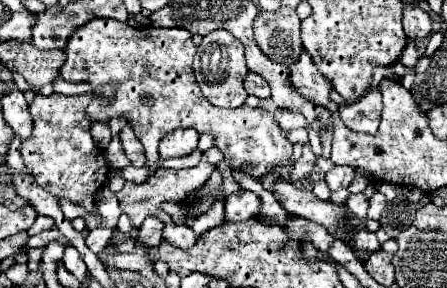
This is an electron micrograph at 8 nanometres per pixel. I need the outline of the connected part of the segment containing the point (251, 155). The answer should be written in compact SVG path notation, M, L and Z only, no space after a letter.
M95 18L75 30L75 34L67 42L65 54L67 54L67 62L61 68L61 76L67 82L89 82L93 90L99 90L101 86L109 84L117 90L117 98L111 104L103 106L101 98L95 98L87 106L87 118L91 122L109 122L111 118L127 120L127 124L135 130L135 136L145 148L145 158L147 158L145 166L151 170L149 176L153 176L159 164L159 152L157 152L159 140L167 132L173 132L177 128L195 128L199 134L213 136L215 146L223 152L225 160L231 160L231 164L235 164L235 170L247 172L253 178L267 176L267 174L279 174L283 180L289 180L291 170L293 170L293 166L289 164L293 146L287 140L285 132L275 122L273 114L269 114L263 108L249 108L245 104L235 110L215 108L213 104L205 100L193 74L193 58L197 54L197 48L191 40L191 32L187 32L185 28L153 28L153 26L131 28L125 22L117 22L109 18Z

